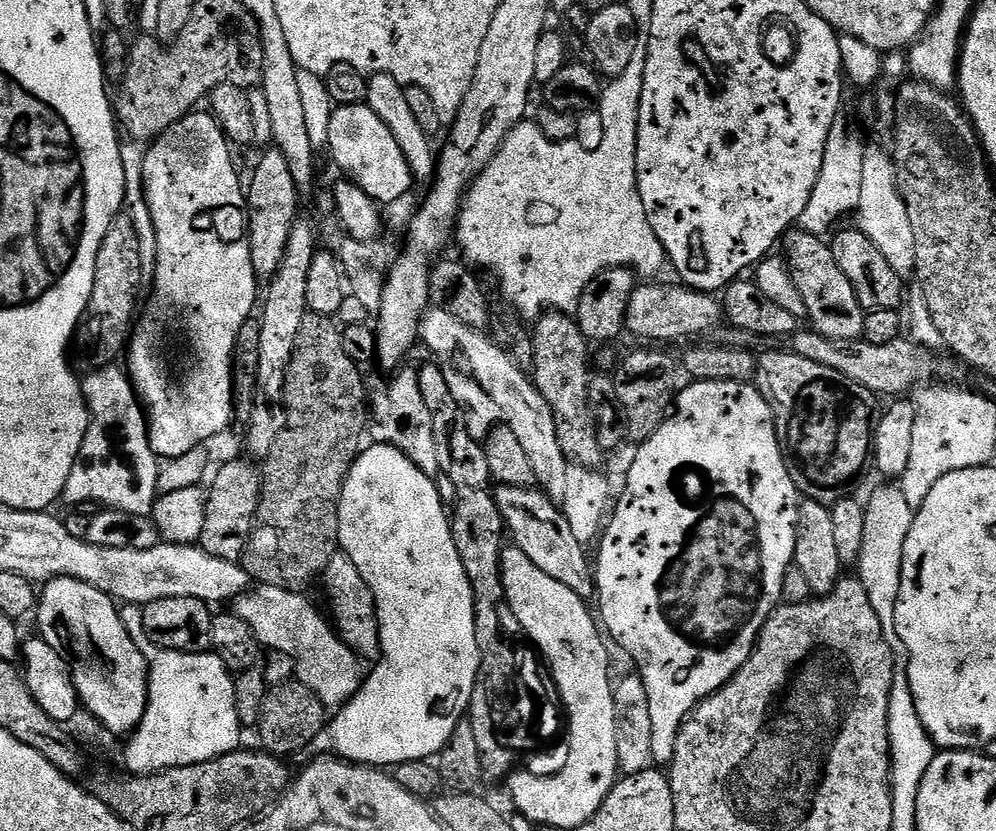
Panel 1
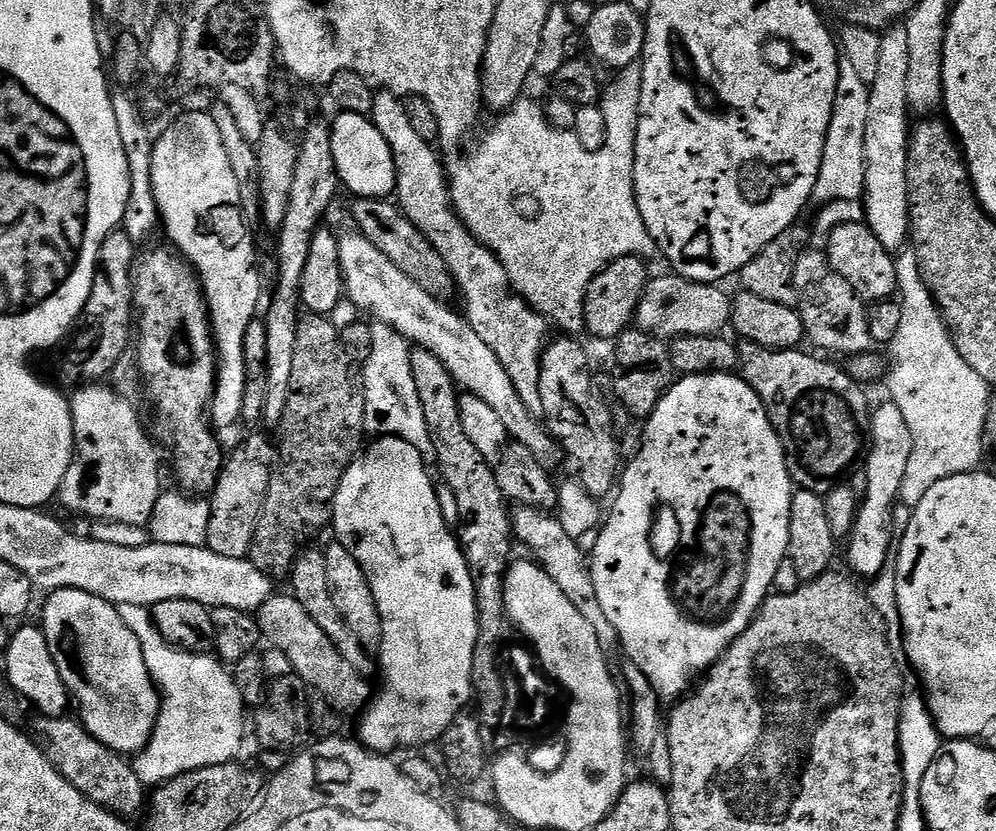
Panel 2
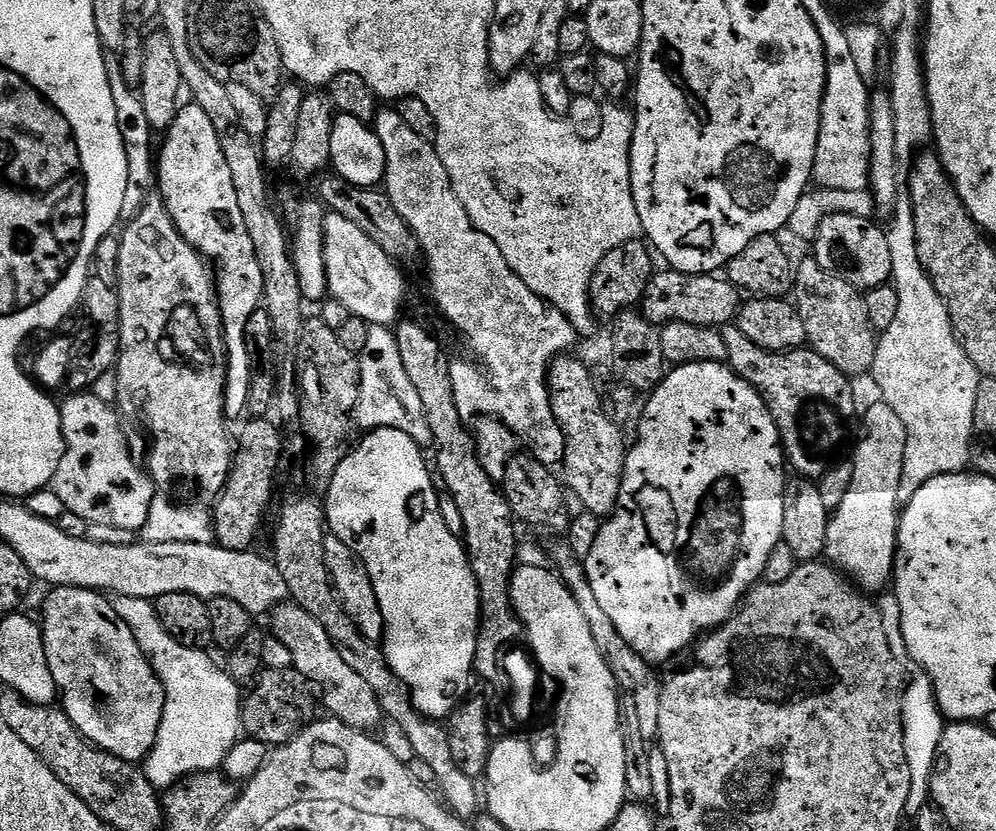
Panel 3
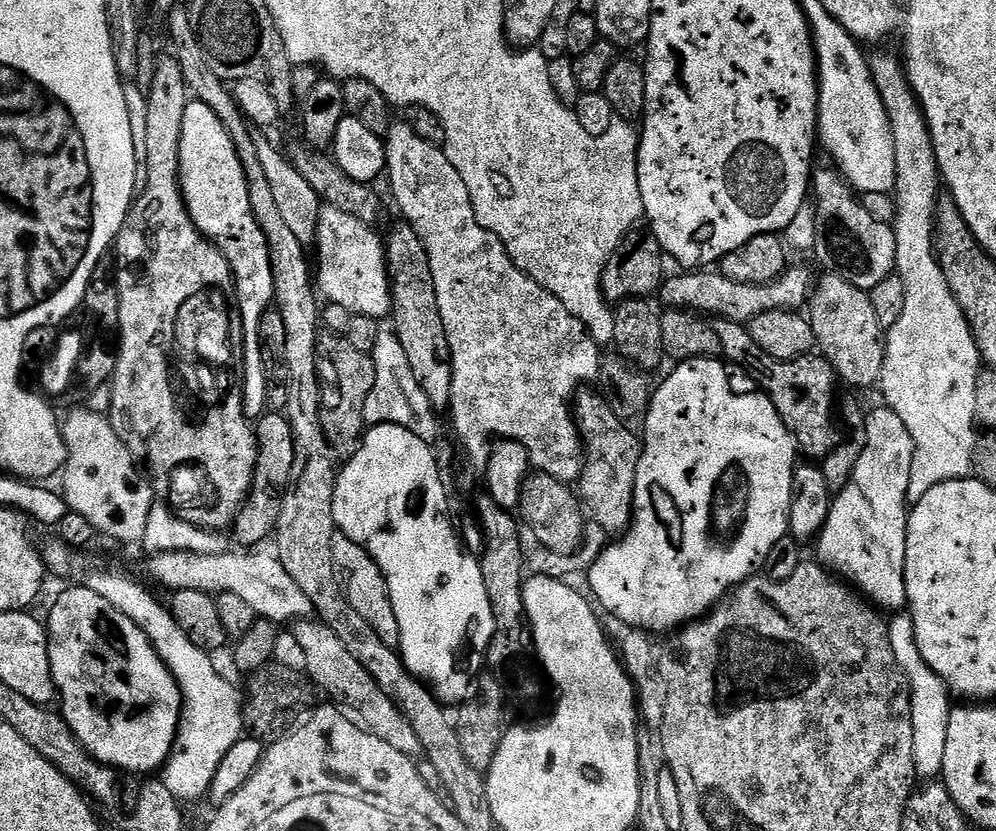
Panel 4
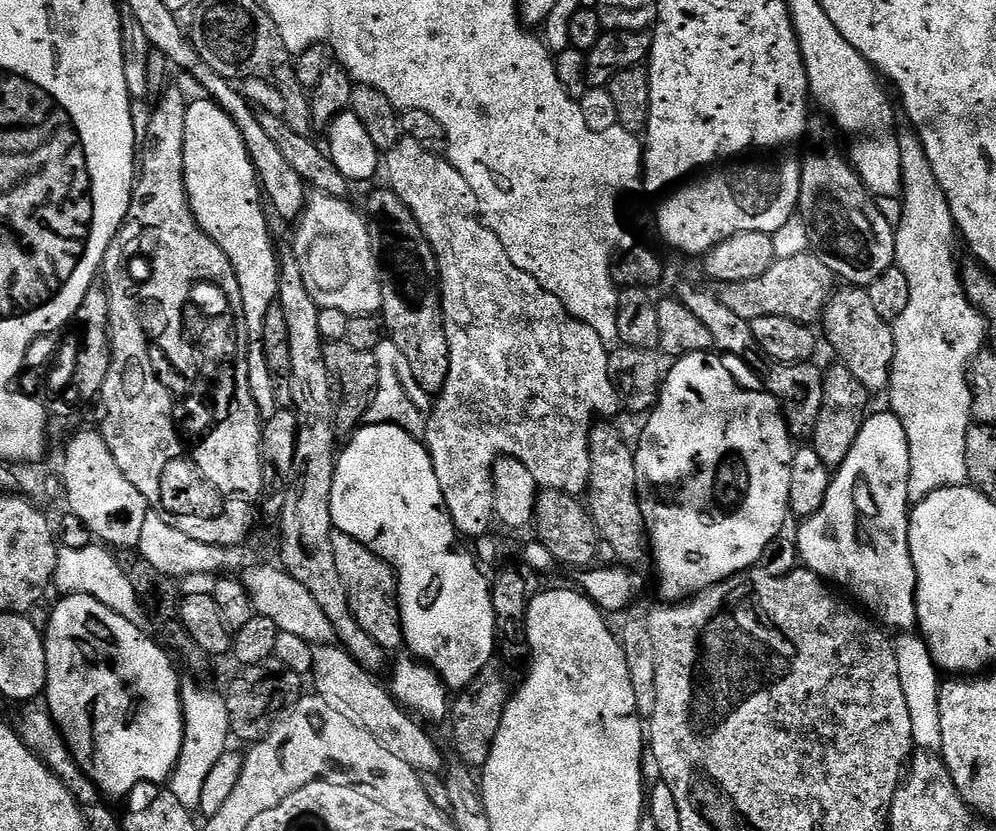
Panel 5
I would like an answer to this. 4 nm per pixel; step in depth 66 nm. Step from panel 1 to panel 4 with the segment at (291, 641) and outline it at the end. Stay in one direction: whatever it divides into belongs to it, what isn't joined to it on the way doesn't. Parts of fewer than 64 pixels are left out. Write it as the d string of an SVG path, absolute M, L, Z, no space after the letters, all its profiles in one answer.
M300 622L295 625L294 631L298 638L298 646L302 646L306 654L307 675L311 683L319 691L321 688L332 699L329 701L339 708L346 722L350 722L366 734L374 734L374 738L387 742L402 754L413 758L421 755L418 736L401 715L396 703L386 694L382 694L378 682L374 682L374 678L366 674L366 666L361 666L346 651L346 646L338 642L338 634L334 634L334 630L319 622Z

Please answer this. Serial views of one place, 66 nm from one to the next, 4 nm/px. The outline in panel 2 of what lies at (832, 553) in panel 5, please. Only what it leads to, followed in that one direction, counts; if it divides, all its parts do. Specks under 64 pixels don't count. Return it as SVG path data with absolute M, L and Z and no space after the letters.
M885 402L885 404L878 405L877 408L875 405L874 411L870 416L870 429L871 428L872 436L870 432L870 447L866 452L866 460L868 456L868 489L863 489L862 499L860 501L860 512L857 514L856 521L852 527L852 535L849 536L846 541L849 564L847 567L851 569L857 577L868 576L867 578L875 578L879 576L881 572L885 571L887 564L884 563L886 563L887 560L889 563L890 549L894 544L894 536L892 540L892 532L894 533L892 510L896 507L900 498L902 478L906 478L906 462L910 462L910 450L912 449L910 426L906 422L906 418L902 416L902 410L898 410L896 404Z

